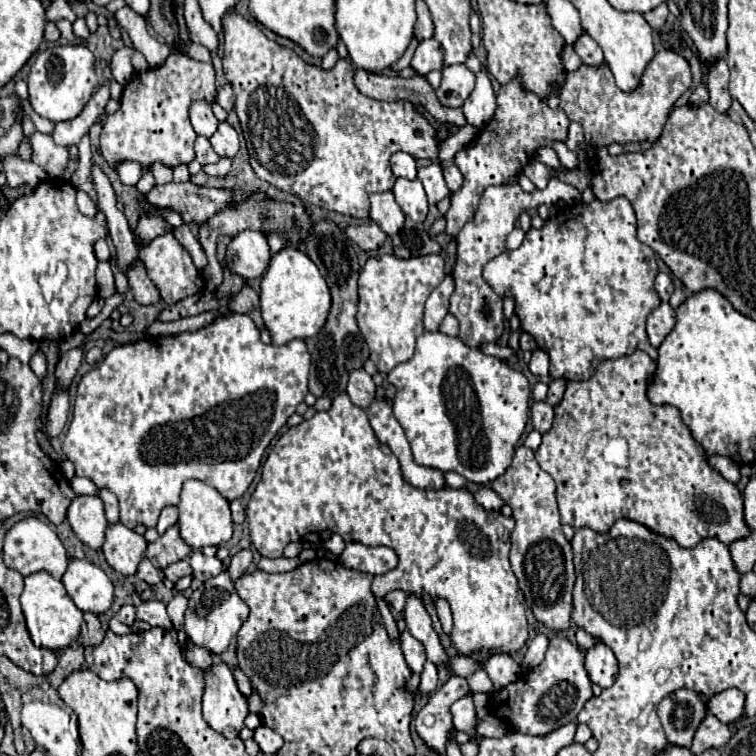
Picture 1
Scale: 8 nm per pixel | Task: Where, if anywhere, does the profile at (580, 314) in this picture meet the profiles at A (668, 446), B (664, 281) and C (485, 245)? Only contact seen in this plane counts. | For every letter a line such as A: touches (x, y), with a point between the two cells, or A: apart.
A: touches (614, 358)
B: touches (655, 289)
C: touches (486, 280)

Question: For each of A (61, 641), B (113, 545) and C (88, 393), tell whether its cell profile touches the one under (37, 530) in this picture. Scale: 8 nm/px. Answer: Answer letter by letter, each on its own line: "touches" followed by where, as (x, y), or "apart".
A: touches (44, 571)
B: apart
C: apart

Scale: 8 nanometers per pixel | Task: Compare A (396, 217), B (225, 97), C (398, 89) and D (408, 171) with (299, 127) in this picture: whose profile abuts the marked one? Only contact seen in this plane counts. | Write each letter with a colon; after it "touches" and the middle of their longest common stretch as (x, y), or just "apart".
A: touches (369, 201)
B: touches (234, 94)
C: touches (374, 97)
D: touches (392, 155)

